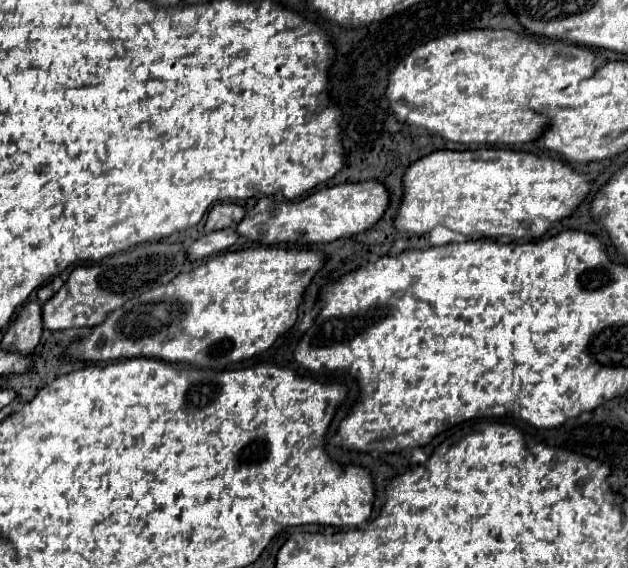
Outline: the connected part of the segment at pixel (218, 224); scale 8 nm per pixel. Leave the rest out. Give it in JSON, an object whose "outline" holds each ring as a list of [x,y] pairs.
{"outline":[[[216,204],[208,218],[206,218],[206,232],[212,232],[212,230],[222,230],[222,228],[230,228],[232,224],[236,226],[242,218],[244,218],[244,208],[238,206],[238,204]]]}

